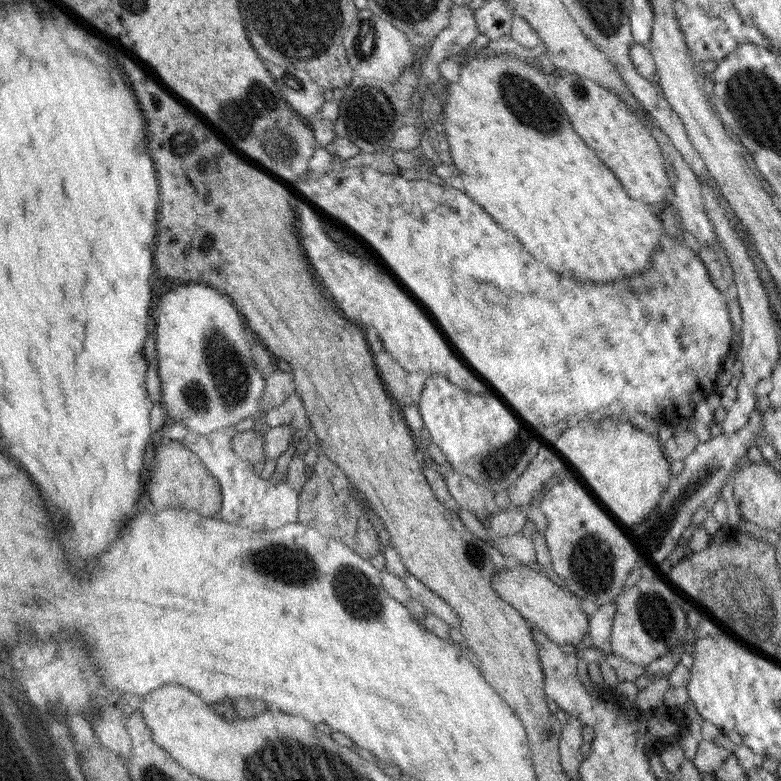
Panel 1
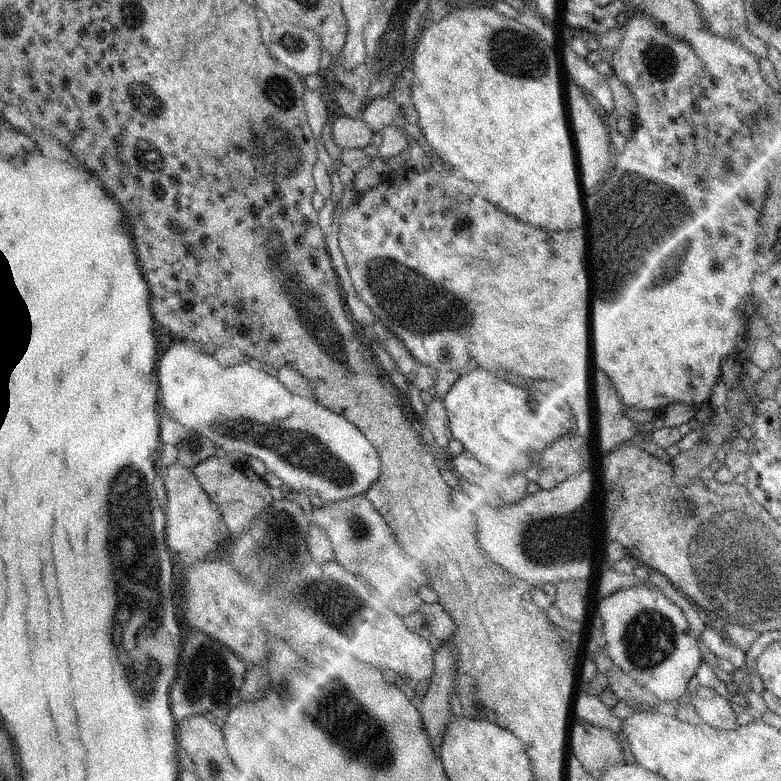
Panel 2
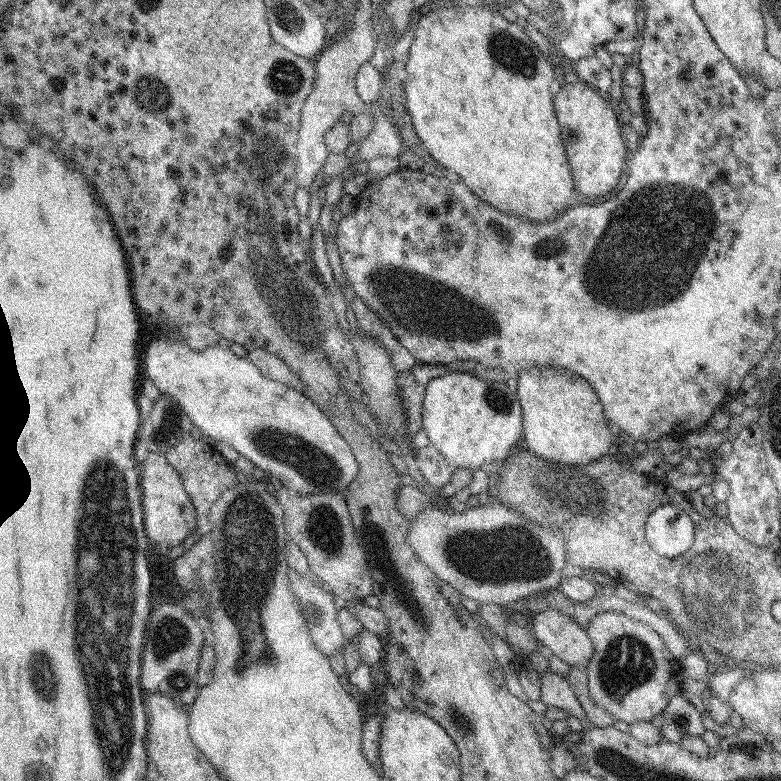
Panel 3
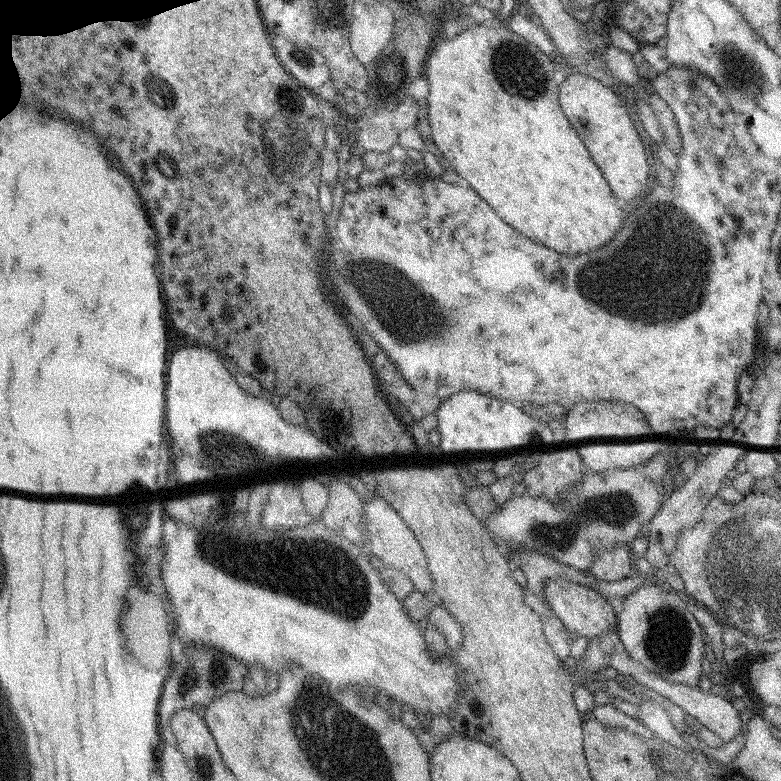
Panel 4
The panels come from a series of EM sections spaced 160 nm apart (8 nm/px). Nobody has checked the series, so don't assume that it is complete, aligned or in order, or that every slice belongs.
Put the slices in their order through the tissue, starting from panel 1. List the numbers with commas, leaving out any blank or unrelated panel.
1, 4, 2, 3

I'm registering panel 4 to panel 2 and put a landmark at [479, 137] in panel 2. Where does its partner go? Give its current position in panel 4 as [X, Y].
[481, 149]

